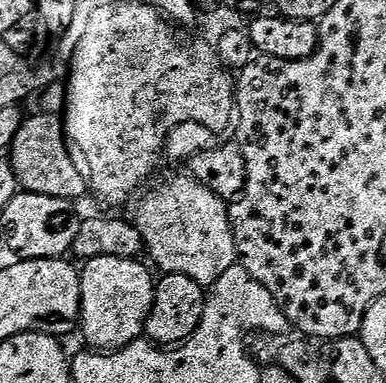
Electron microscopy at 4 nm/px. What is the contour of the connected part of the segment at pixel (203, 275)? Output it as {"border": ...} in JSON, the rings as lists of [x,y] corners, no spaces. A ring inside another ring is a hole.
{"border":[[[186,176],[171,177],[167,185],[159,185],[156,189],[148,188],[134,202],[135,210],[129,214],[129,220],[137,227],[137,231],[141,231],[146,256],[148,258],[151,256],[159,264],[160,274],[189,275],[189,279],[193,279],[199,285],[210,287],[217,279],[221,279],[221,275],[225,275],[225,271],[229,271],[229,267],[237,261],[231,220],[227,214],[229,205],[217,195],[213,195],[213,191],[209,191],[209,187],[195,180],[194,176]]]}

